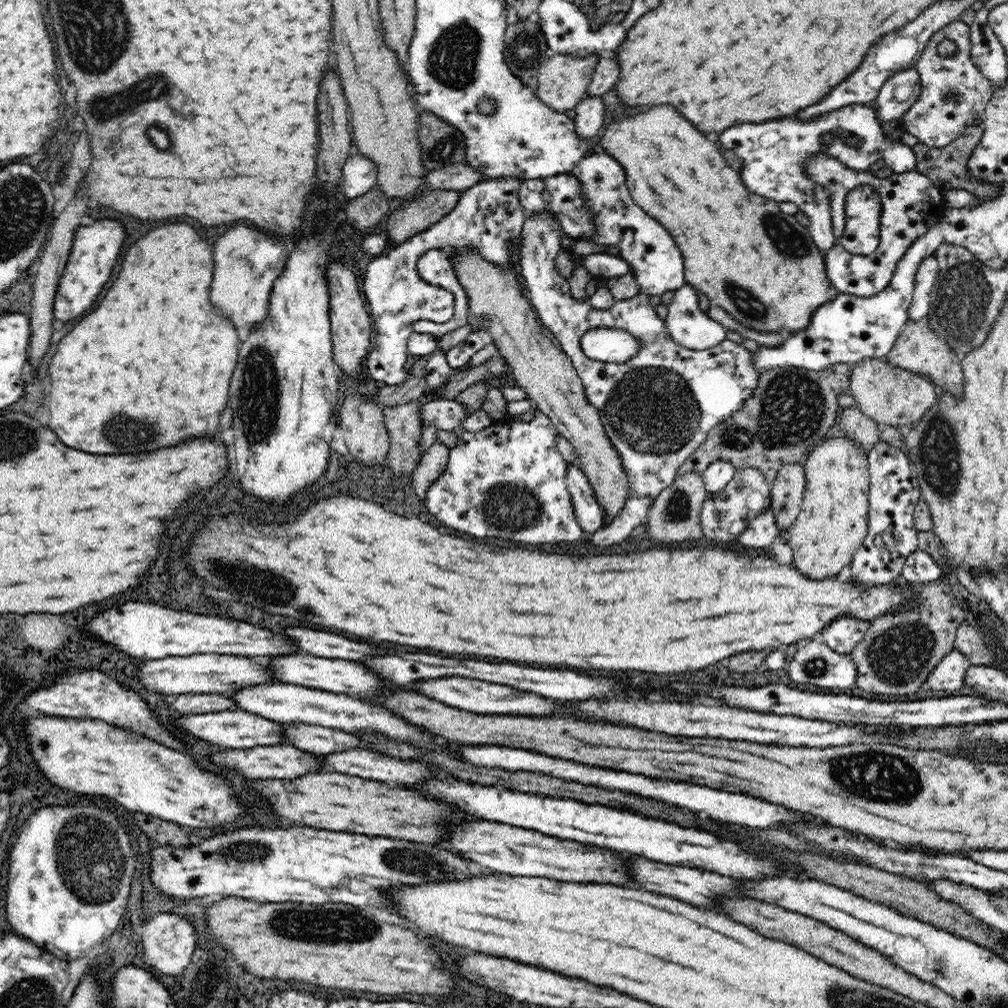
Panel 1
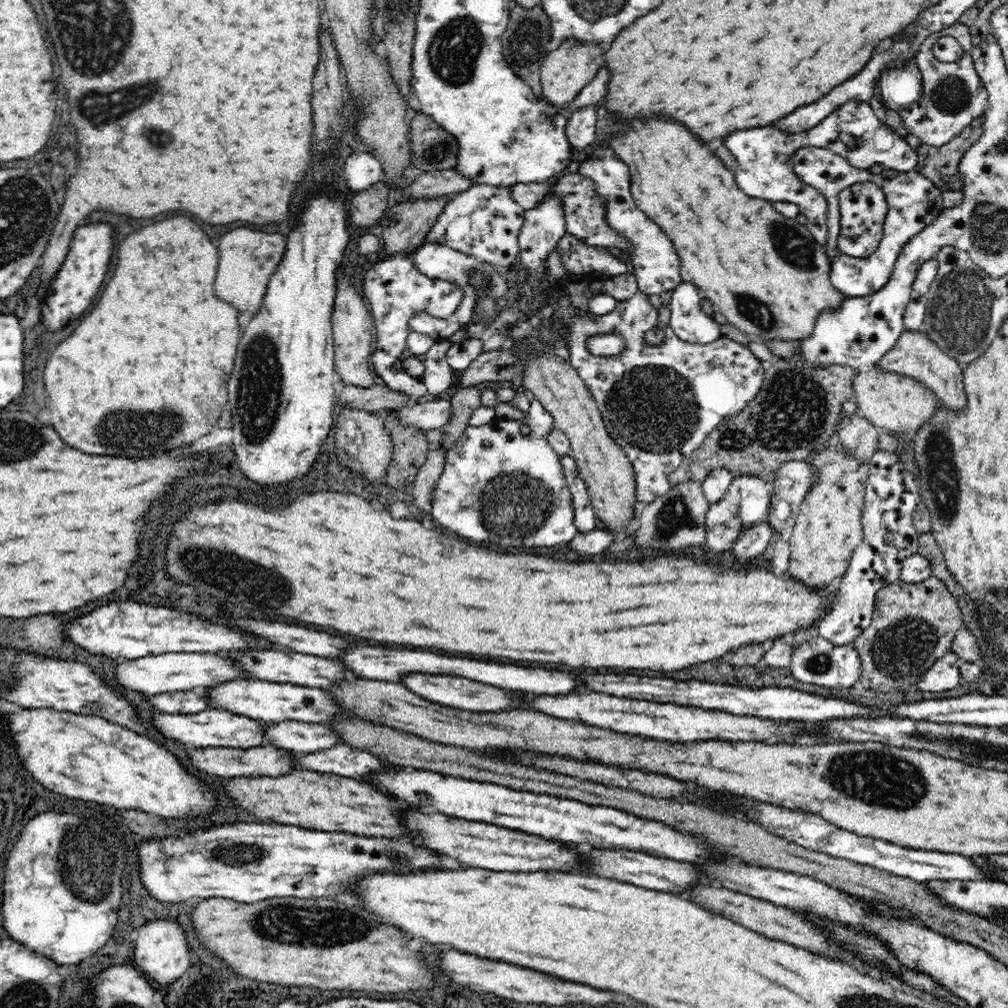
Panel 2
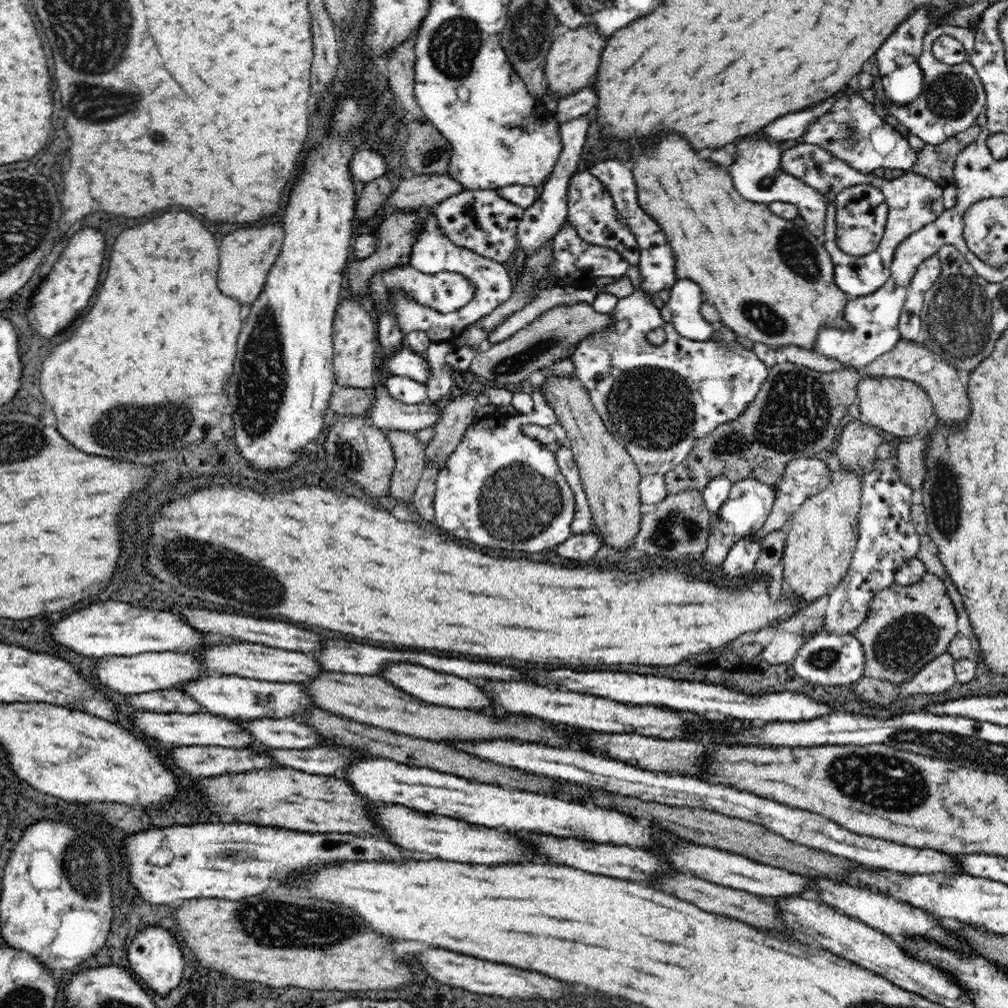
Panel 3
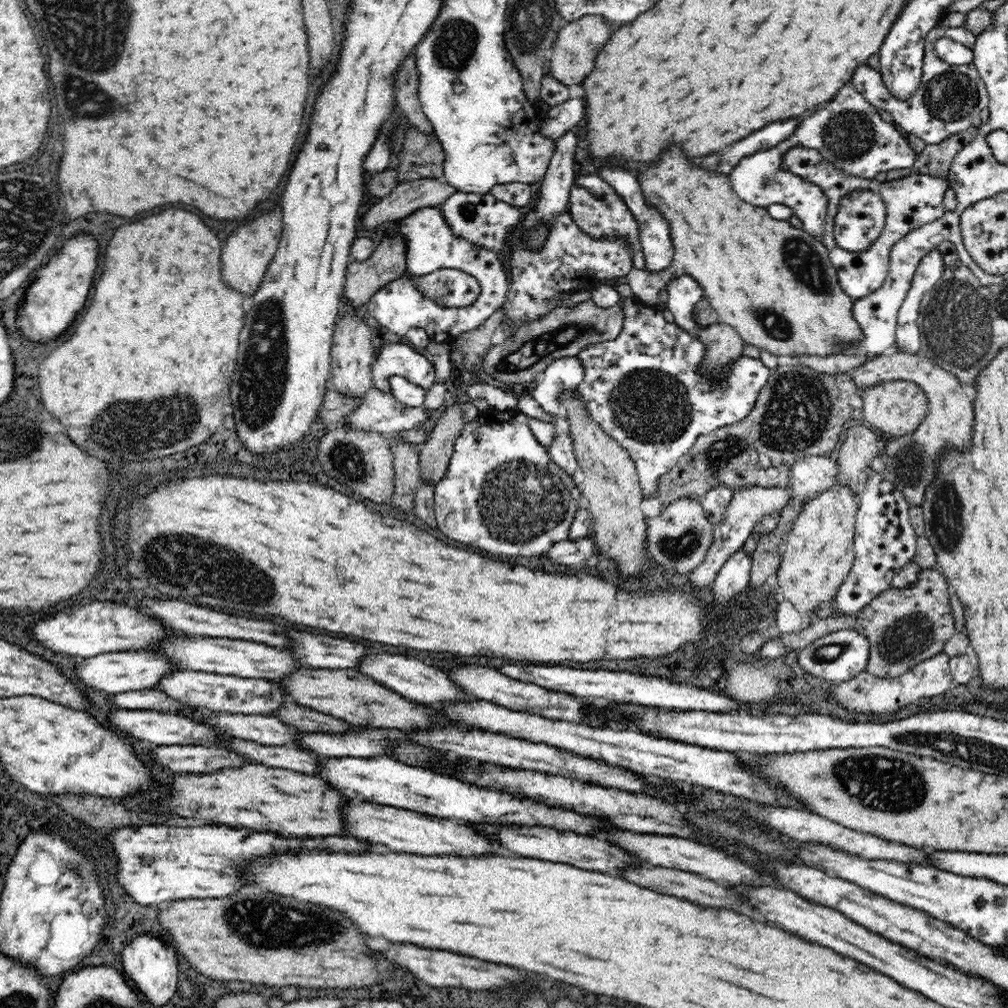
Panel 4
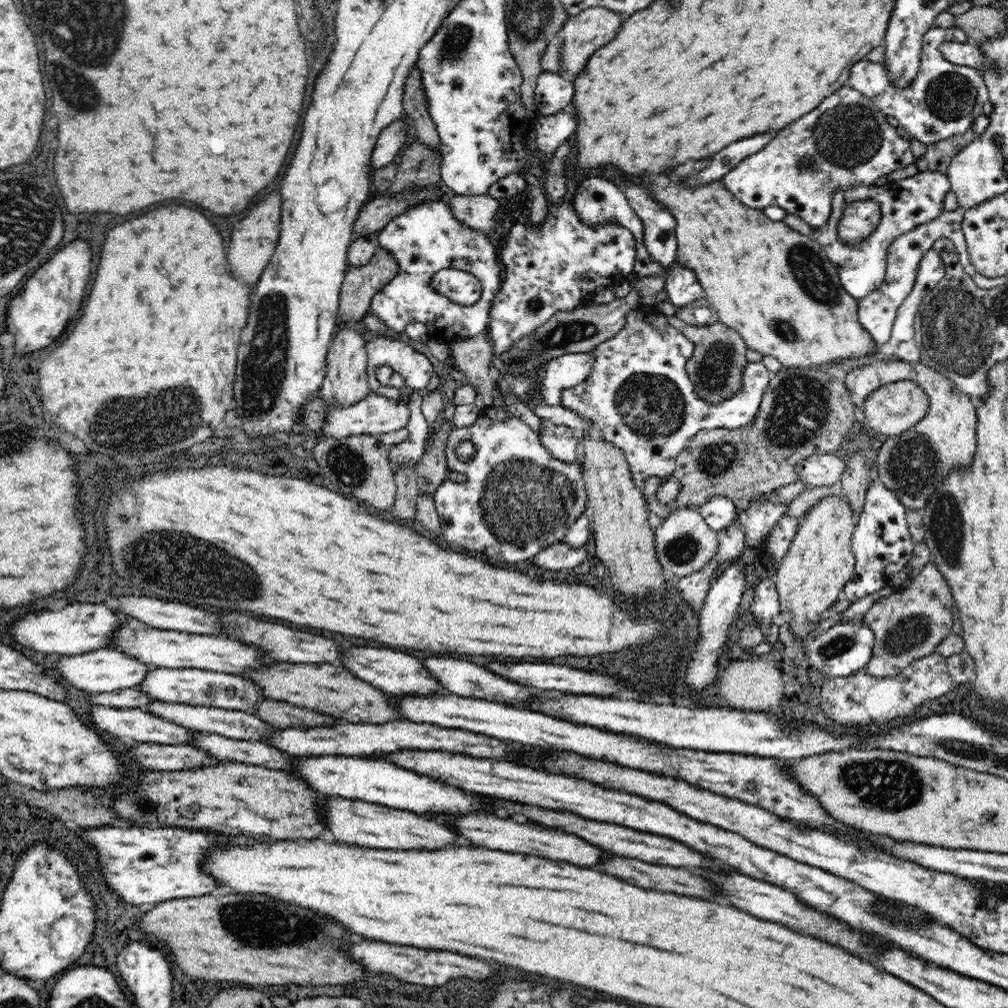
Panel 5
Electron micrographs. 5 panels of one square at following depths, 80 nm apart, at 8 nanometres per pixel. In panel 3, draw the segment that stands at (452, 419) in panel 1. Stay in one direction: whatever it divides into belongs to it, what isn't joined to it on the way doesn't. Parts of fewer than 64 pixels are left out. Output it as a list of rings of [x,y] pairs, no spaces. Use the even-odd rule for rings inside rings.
[[[384,384],[374,387],[374,407],[365,413],[370,423],[384,432],[387,430],[418,431],[434,426],[441,420],[440,409],[436,403],[424,402],[409,405],[395,399]]]

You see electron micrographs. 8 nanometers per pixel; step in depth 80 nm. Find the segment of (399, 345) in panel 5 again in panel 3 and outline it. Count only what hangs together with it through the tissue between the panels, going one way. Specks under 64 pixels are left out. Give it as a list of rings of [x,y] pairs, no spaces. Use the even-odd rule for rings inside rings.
[[[406,346],[396,353],[388,355],[384,360],[384,365],[385,367],[381,370],[387,376],[404,375],[424,384],[431,373],[428,361]]]

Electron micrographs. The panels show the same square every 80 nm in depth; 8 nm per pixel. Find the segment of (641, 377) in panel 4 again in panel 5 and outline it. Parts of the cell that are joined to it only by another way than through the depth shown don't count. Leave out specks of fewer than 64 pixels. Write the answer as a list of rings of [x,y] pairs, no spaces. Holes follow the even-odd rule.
[[[640,303],[640,306],[628,312],[626,322],[622,330],[617,332],[617,336],[596,346],[591,352],[594,362],[588,378],[571,389],[562,390],[560,394],[562,406],[571,409],[582,419],[596,422],[597,434],[624,451],[634,480],[646,482],[652,477],[663,480],[666,488],[658,495],[660,503],[671,503],[677,497],[681,484],[674,475],[674,469],[675,458],[680,454],[680,450],[684,450],[687,443],[700,430],[732,430],[752,424],[760,410],[764,389],[772,378],[772,373],[762,361],[748,361],[742,371],[742,386],[739,391],[724,402],[708,402],[696,393],[694,383],[686,371],[686,364],[694,352],[695,345],[670,324],[662,307],[648,307]]]

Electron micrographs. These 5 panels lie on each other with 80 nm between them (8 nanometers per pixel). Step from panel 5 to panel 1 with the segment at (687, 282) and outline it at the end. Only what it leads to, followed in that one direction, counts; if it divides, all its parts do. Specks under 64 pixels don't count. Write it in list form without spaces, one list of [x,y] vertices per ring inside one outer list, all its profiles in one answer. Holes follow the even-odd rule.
[[[690,284],[682,286],[675,291],[674,300],[668,305],[668,317],[663,321],[666,332],[670,334],[670,339],[674,343],[690,350],[707,350],[719,346],[726,339],[726,329],[718,322],[711,320],[704,311],[700,309],[698,303],[698,291],[694,290]]]

